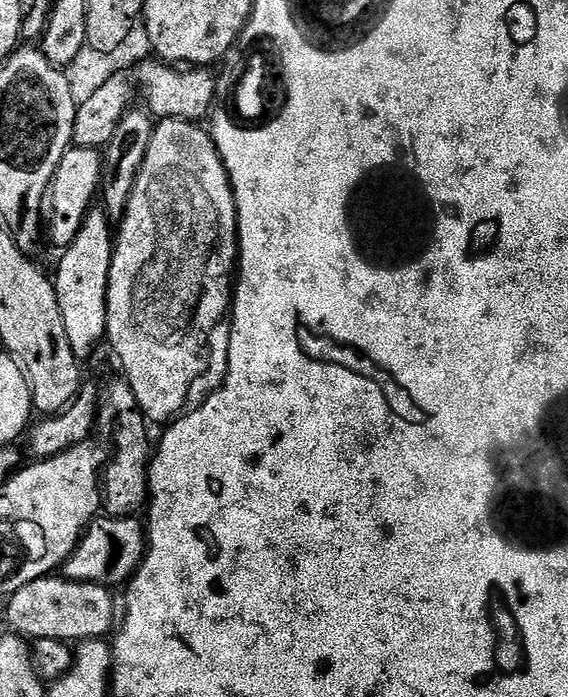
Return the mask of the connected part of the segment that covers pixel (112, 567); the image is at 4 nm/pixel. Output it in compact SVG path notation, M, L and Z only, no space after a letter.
M105 515L88 525L88 529L80 537L78 546L62 565L62 575L66 580L105 586L113 586L112 584L124 586L140 569L145 551L146 528L137 517Z

